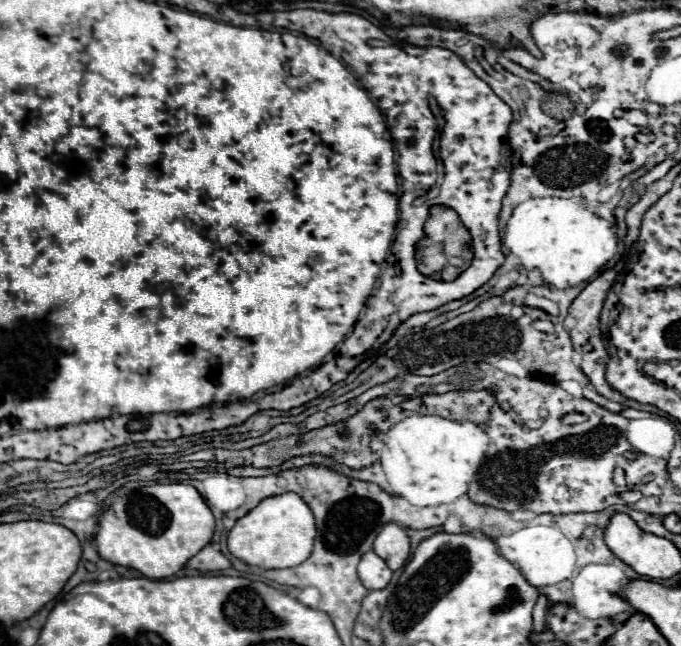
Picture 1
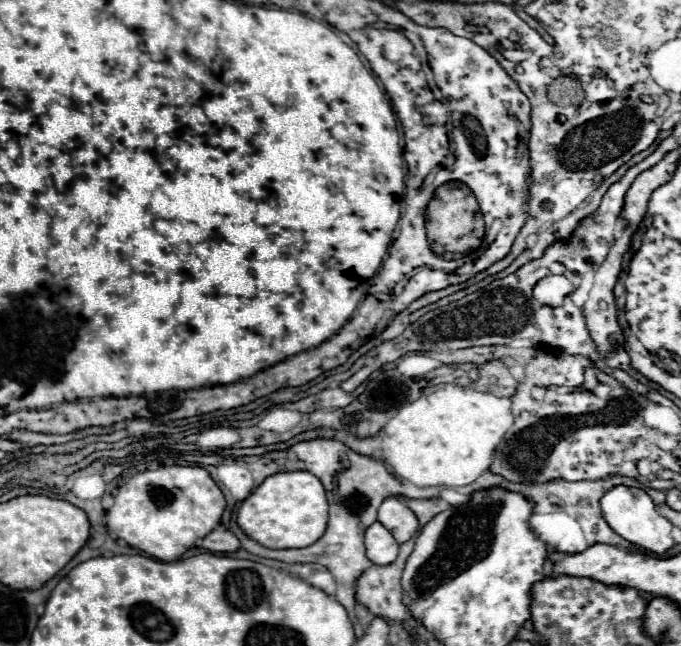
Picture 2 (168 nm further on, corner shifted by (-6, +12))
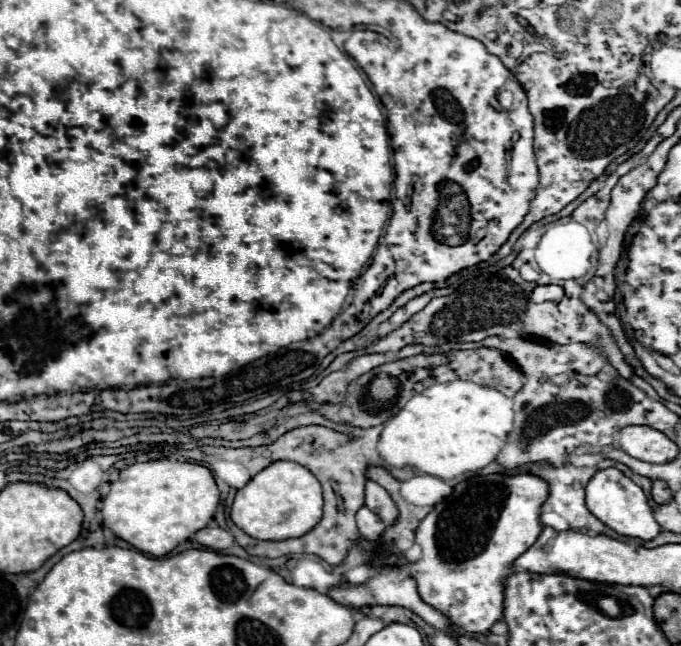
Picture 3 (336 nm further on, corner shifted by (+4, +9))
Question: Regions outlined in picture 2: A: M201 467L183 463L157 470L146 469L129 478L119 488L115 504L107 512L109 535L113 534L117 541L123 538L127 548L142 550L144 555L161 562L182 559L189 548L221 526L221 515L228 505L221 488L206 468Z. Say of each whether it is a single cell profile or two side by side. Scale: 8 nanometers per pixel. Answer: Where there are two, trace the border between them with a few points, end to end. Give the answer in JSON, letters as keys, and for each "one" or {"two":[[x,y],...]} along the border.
{"A":"one"}

